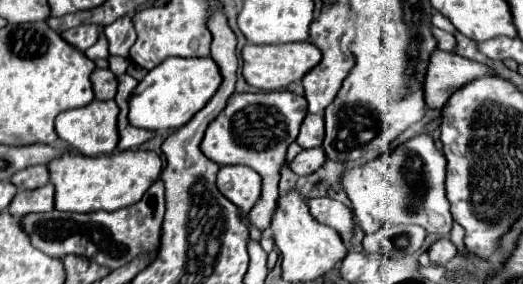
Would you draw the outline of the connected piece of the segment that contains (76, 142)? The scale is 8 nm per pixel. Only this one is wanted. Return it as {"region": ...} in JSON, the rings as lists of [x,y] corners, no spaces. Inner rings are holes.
{"region":[[[93,99],[89,105],[69,109],[55,119],[55,131],[61,141],[65,141],[71,149],[83,153],[83,155],[107,155],[113,153],[117,147],[117,113],[119,107],[115,101],[97,101]]]}

